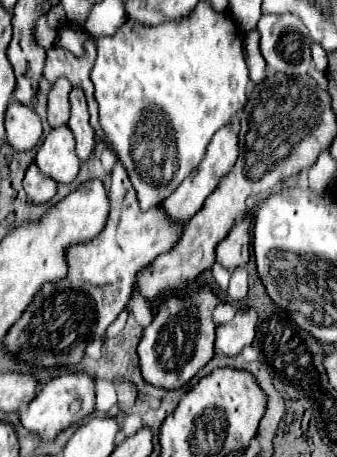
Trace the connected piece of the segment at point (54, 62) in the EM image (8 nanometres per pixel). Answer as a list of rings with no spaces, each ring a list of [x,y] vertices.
[[[89,39],[85,43],[85,55],[83,57],[75,57],[69,51],[51,47],[47,51],[47,61],[45,61],[45,79],[49,83],[55,83],[55,79],[59,77],[67,77],[71,81],[73,87],[81,87],[85,91],[87,103],[89,103],[89,113],[91,113],[91,125],[97,131],[97,135],[103,139],[103,131],[99,127],[99,119],[97,119],[97,101],[95,101],[95,87],[89,79],[89,73],[93,69],[95,63],[95,45],[93,39]]]

